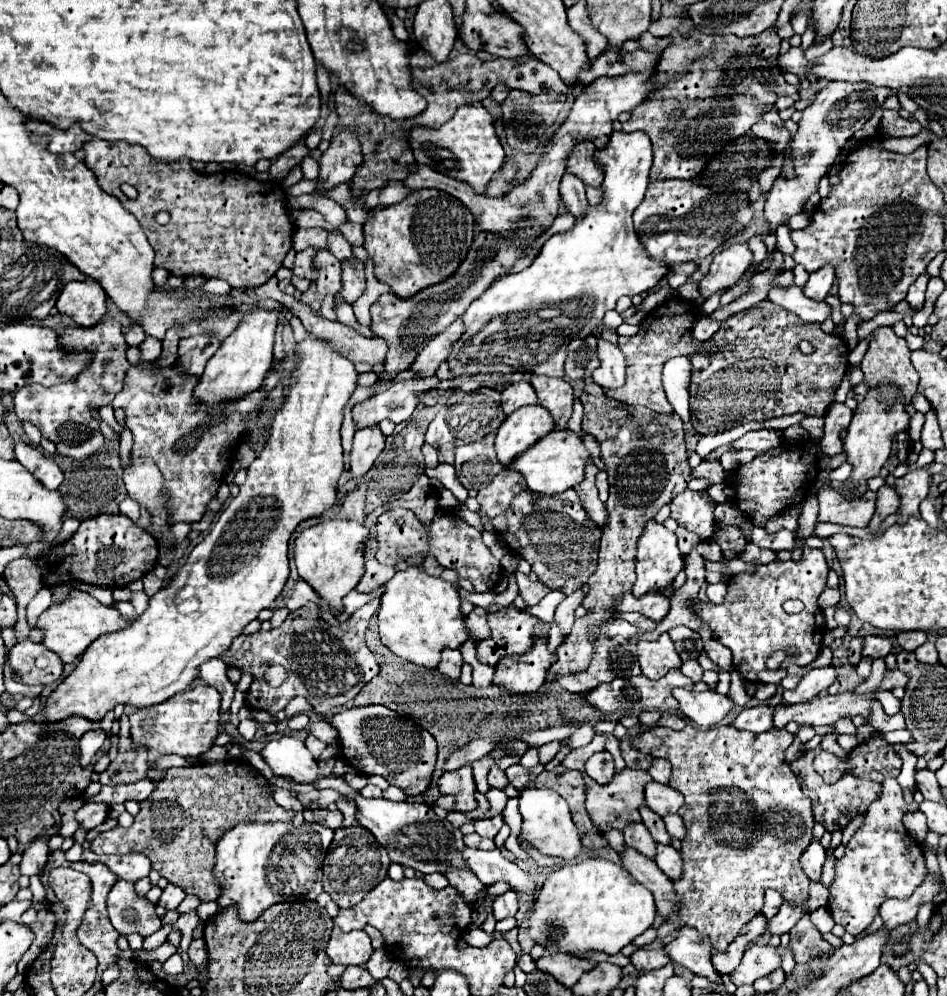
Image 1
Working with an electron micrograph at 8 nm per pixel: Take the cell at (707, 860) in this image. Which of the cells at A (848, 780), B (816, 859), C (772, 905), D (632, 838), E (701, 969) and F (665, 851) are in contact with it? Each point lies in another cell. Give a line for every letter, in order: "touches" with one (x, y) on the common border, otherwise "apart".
A: touches (803, 791)
B: touches (799, 861)
C: touches (775, 891)
D: apart
E: touches (701, 934)
F: touches (682, 866)

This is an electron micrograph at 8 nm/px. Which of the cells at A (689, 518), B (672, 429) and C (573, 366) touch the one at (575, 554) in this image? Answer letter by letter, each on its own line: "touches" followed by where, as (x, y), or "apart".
A: apart
B: touches (597, 555)
C: apart

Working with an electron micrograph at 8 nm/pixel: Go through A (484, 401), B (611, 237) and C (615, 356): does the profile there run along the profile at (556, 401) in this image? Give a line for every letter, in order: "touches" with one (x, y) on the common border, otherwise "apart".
A: apart
B: touches (547, 375)
C: apart

